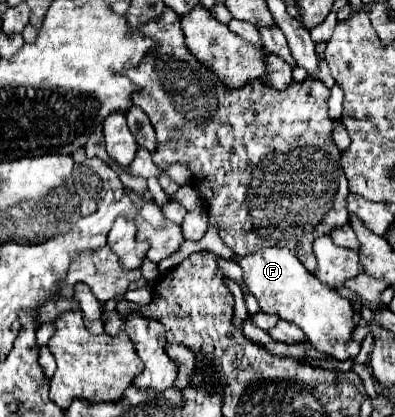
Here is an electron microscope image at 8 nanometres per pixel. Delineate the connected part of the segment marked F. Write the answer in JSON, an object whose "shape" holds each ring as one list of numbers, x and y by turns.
{"shape":[[271,246,237,258,237,264,243,268,243,282,257,298,261,310,297,324,307,334,315,350,335,356,337,360,349,360,359,352,359,344,351,342,355,326,351,302,341,298,337,290,323,286,291,250]]}

